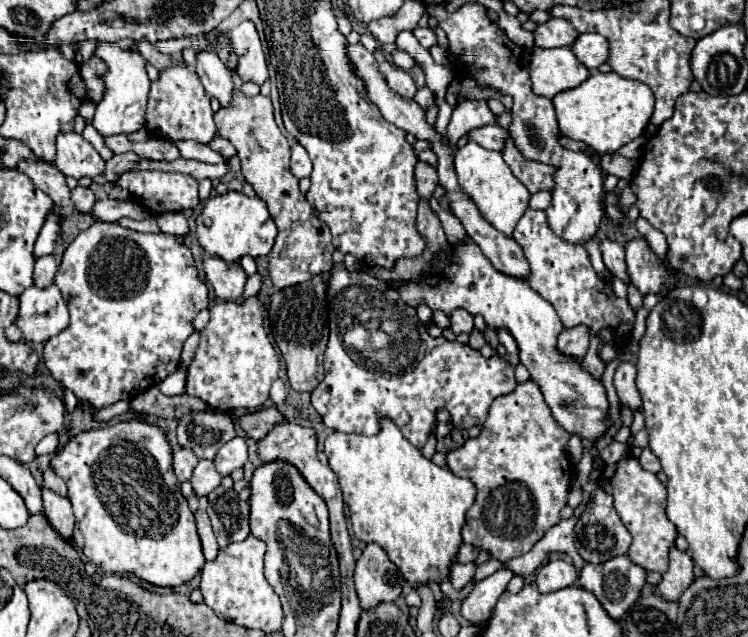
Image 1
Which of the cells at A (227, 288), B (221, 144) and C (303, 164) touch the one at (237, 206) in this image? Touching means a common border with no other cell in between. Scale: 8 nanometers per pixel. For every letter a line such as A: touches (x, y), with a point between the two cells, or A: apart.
A: touches (224, 259)
B: apart
C: apart

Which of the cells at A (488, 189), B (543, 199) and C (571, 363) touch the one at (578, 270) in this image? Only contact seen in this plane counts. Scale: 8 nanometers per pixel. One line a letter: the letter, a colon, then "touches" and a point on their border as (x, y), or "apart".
A: touches (518, 221)
B: touches (537, 209)
C: touches (548, 301)

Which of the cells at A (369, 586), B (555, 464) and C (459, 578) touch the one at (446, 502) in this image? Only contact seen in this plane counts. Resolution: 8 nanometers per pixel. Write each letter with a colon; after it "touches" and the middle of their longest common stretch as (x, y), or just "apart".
A: touches (389, 558)
B: touches (474, 498)
C: touches (450, 570)

